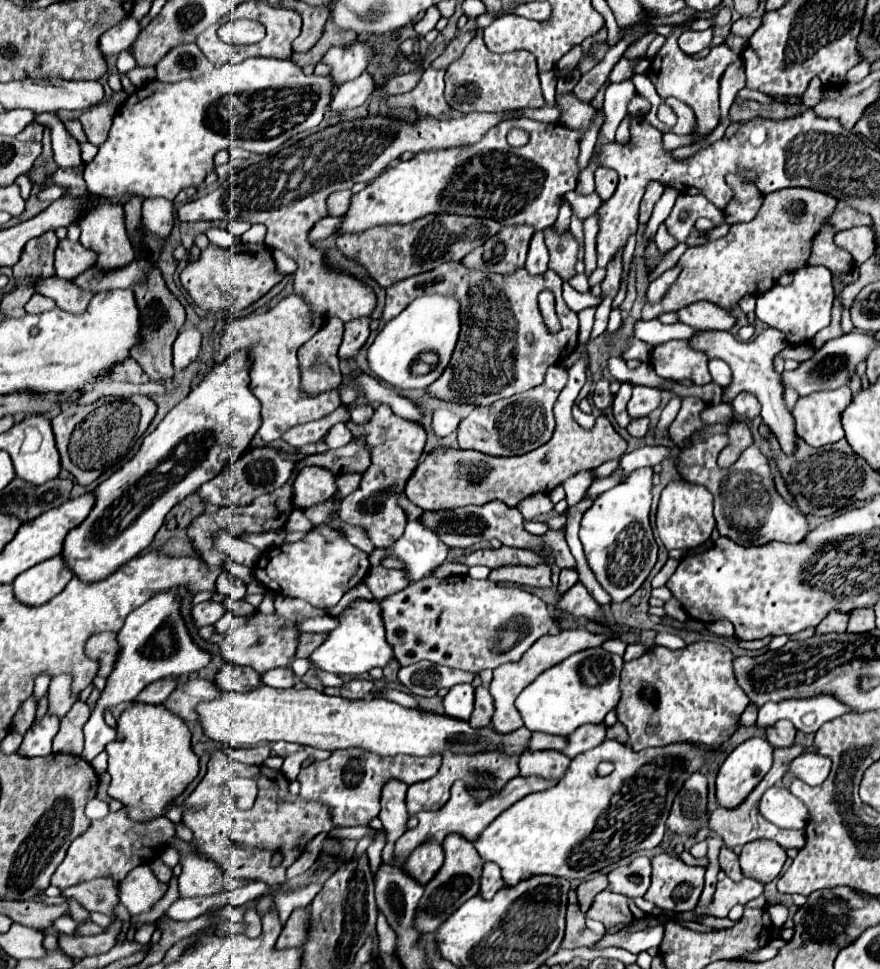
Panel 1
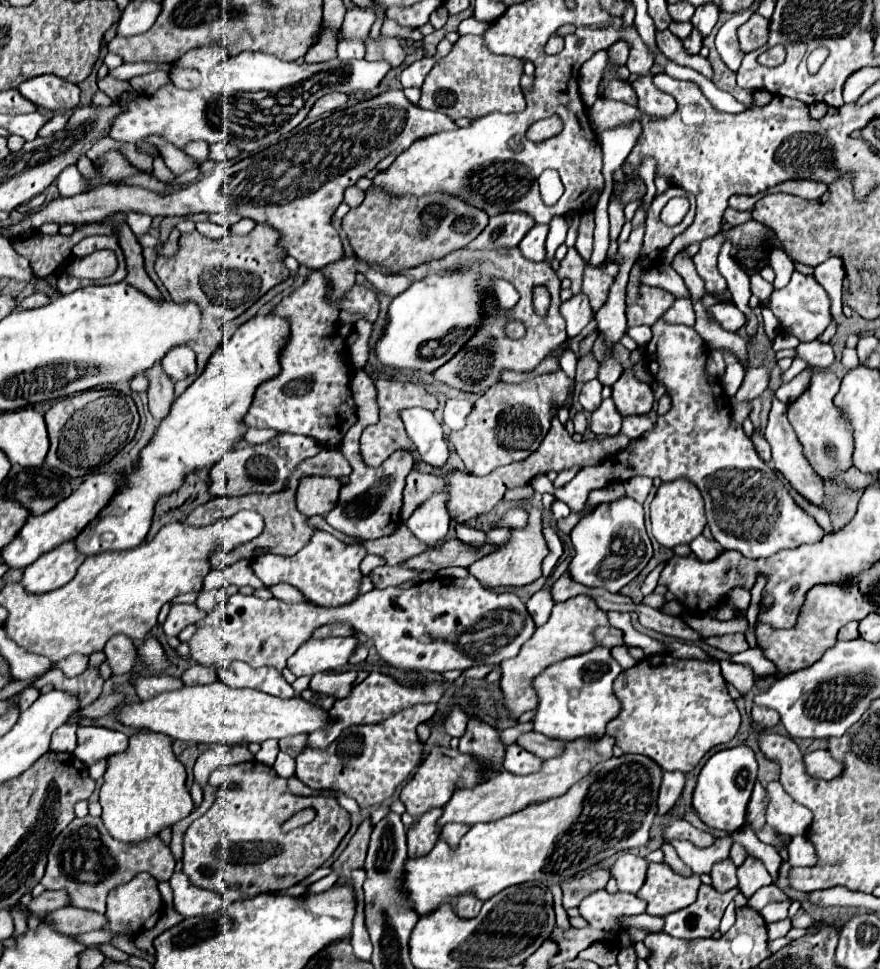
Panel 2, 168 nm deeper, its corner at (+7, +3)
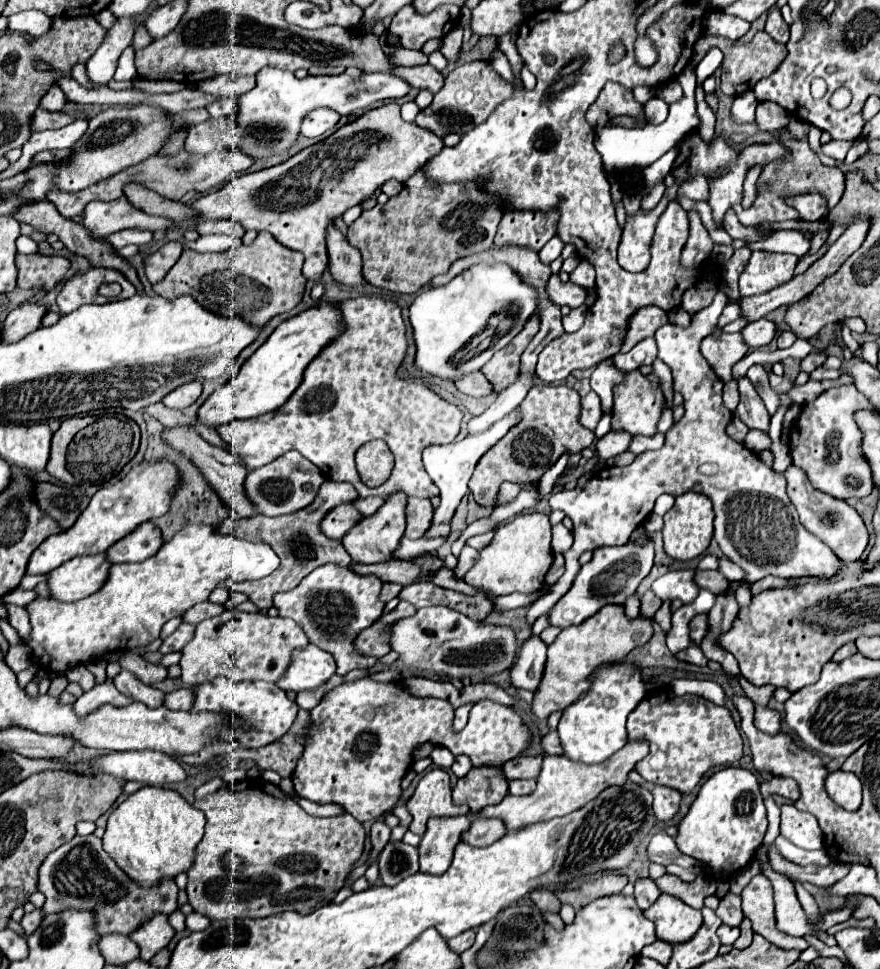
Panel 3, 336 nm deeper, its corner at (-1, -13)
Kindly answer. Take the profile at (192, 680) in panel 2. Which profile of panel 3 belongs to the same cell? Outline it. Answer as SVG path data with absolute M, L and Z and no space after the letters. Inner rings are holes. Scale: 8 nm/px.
M192 688L174 690L174 692L166 694L166 700L164 700L166 708L170 708L170 710L190 710L192 702L194 702L194 690Z

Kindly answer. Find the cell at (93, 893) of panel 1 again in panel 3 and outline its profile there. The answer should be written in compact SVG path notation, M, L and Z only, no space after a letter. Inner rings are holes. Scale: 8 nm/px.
M38 908L38 910L34 910L32 914L24 914L24 918L22 918L22 928L24 928L24 932L26 932L26 936L28 934L32 934L36 928L38 928L38 924L42 924L42 920L44 920L44 912Z

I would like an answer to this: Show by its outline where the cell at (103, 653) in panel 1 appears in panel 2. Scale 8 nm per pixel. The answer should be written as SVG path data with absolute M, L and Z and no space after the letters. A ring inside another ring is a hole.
M122 634L112 636L106 642L104 654L106 654L106 660L110 662L114 674L130 672L132 666L136 664L136 648L134 648L132 640L126 638L126 636L122 636Z

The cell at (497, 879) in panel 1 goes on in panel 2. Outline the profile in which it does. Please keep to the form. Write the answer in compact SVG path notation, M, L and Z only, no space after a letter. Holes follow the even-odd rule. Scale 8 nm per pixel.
M462 896L462 900L458 900L458 904L454 906L454 912L460 918L476 918L480 908L482 908L482 902L474 900L474 896Z

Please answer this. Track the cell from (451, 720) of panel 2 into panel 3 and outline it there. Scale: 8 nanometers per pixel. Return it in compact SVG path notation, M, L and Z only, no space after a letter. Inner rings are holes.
M456 756L456 762L452 764L452 772L454 772L458 778L466 776L470 768L472 768L472 764L470 764L470 758L468 758L468 756Z

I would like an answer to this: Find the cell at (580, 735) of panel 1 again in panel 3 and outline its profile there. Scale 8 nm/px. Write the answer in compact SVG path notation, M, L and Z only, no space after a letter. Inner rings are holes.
M518 756L504 764L504 774L508 780L538 778L538 772L542 770L542 760L544 756Z

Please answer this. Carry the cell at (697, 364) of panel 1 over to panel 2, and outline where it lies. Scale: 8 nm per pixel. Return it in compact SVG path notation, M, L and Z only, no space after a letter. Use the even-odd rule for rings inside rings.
M658 318L652 324L652 340L646 346L646 362L652 376L662 382L668 388L668 394L672 398L672 408L656 418L656 426L644 434L642 438L630 442L622 452L616 456L610 456L602 464L586 466L582 468L572 482L568 482L562 488L554 488L554 484L542 474L532 480L532 488L538 492L548 492L554 498L566 502L570 506L572 514L580 514L586 508L588 494L592 490L604 488L606 482L624 482L632 476L648 476L648 478L660 478L662 482L670 482L674 478L686 478L698 486L706 500L706 518L708 526L712 530L712 536L716 542L722 544L724 550L736 550L744 558L768 558L780 550L786 548L798 548L802 544L814 544L820 542L824 536L824 530L818 526L818 522L806 514L796 500L790 496L788 488L776 478L776 472L758 458L752 440L744 434L742 428L738 428L730 420L730 400L726 398L726 392L716 376L706 374L706 358L708 348L698 336L694 328L680 326L680 324L668 324L662 318Z

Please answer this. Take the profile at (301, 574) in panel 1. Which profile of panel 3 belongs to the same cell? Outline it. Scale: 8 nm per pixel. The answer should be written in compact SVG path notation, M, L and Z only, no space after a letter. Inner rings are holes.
M324 564L302 578L294 590L274 594L274 606L280 610L280 616L292 618L298 626L302 626L312 644L328 650L336 658L336 674L348 674L350 670L368 670L376 664L376 658L358 654L352 648L352 640L360 630L372 626L382 616L384 604L378 600L380 586L378 576L358 576L350 568Z

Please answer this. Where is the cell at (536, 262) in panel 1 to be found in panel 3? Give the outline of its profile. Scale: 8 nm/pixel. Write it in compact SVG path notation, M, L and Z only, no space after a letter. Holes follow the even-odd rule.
M554 236L550 242L546 242L546 246L538 252L538 256L540 256L540 260L542 260L542 264L546 264L546 266L550 266L558 256L560 256L560 252L562 252L562 248L564 248L564 242L558 238L558 236Z

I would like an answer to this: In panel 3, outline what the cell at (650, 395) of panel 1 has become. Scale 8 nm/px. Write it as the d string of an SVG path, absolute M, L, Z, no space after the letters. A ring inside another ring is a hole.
M638 370L630 372L626 380L614 390L612 430L626 430L632 436L654 436L662 412L662 390L656 380L642 376Z

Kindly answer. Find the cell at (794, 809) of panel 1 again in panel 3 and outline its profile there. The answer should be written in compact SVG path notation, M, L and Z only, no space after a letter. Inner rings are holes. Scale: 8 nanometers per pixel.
M794 804L782 806L780 834L804 850L824 848L824 834L820 830L816 818L808 812L798 810Z

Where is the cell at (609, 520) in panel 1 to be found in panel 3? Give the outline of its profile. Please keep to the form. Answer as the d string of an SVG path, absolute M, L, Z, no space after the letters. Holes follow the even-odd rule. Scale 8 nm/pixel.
M640 526L638 532L644 534L642 540L628 540L622 546L606 546L594 550L592 560L580 568L568 594L562 596L558 604L550 610L550 624L560 628L566 628L570 624L580 624L606 604L622 606L626 598L636 592L638 584L650 574L654 562L654 540L648 536L644 526Z

